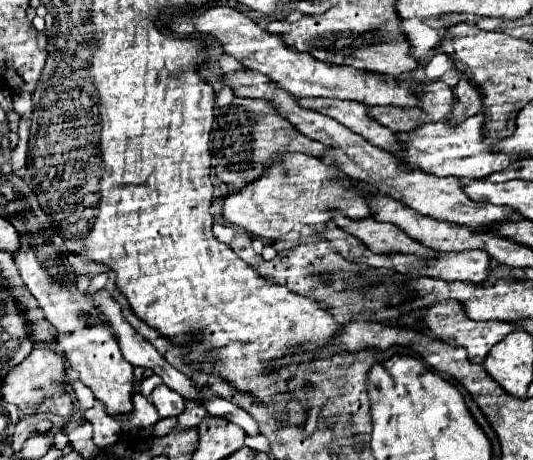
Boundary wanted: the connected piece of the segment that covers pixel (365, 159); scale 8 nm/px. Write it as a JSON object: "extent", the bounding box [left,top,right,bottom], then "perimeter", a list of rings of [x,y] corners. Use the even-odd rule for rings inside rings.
{"extent":[223,70,515,228],"perimeter":[[[237,70],[229,76],[223,78],[223,82],[227,86],[231,86],[235,90],[237,96],[241,98],[265,98],[271,100],[275,104],[275,108],[281,112],[281,116],[285,116],[299,132],[303,132],[305,136],[323,142],[325,146],[331,146],[335,152],[329,152],[327,156],[323,156],[325,162],[335,160],[335,164],[341,168],[341,172],[353,180],[359,182],[367,182],[369,186],[373,186],[377,192],[393,196],[395,200],[403,202],[405,206],[417,210],[419,214],[431,216],[435,220],[445,220],[445,222],[453,222],[453,224],[461,224],[467,228],[483,228],[483,226],[493,226],[499,222],[507,222],[515,210],[507,208],[507,206],[495,206],[495,204],[485,204],[485,202],[473,202],[465,190],[461,180],[457,180],[455,176],[435,176],[429,172],[423,172],[419,168],[407,168],[401,166],[401,162],[391,154],[385,152],[377,146],[369,143],[361,135],[352,132],[349,128],[339,124],[337,120],[317,112],[317,110],[309,110],[303,108],[297,98],[293,98],[285,88],[279,88],[273,80],[269,80],[267,76],[261,76],[257,72],[251,70]]]}

